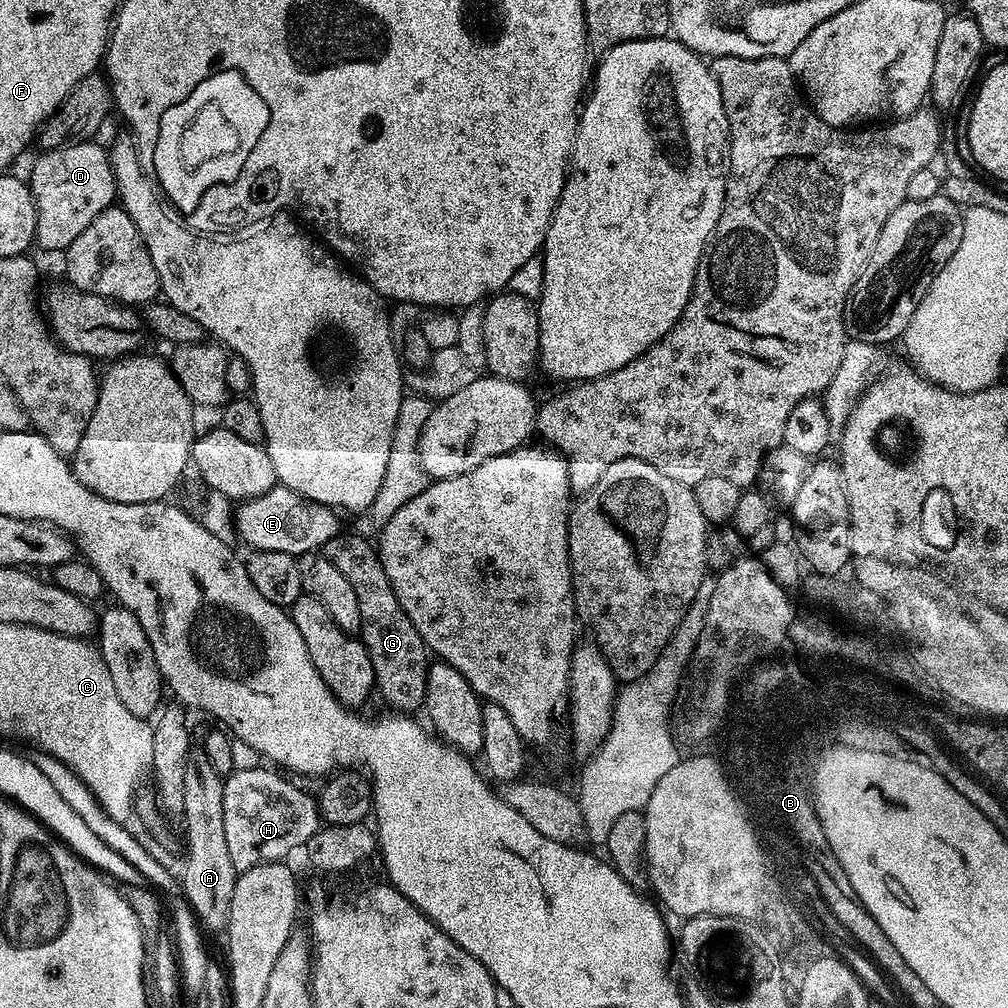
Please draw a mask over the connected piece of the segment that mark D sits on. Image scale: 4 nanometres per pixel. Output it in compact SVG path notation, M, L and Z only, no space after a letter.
M85 142L83 144L67 144L61 148L49 148L41 151L40 157L32 164L32 177L27 177L26 183L32 190L34 206L36 207L36 228L34 244L38 249L45 248L48 252L67 250L70 242L90 226L90 222L98 214L102 214L104 208L113 207L117 199L116 183L114 182L114 170L110 166L108 157L109 149L103 148L97 142Z

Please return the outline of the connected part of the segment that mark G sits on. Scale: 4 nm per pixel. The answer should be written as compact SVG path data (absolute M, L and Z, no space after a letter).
M341 534L336 536L329 544L325 544L322 554L346 574L346 579L350 581L350 586L354 586L354 594L358 594L358 610L362 613L360 623L359 639L363 640L366 650L370 654L370 662L374 666L376 675L375 691L380 692L380 696L389 704L389 709L395 710L400 714L415 713L415 708L419 709L424 702L426 694L426 682L428 681L428 665L430 663L430 653L424 639L414 630L414 622L402 610L398 598L394 594L394 586L390 586L390 578L386 578L386 570L382 570L380 553L377 545L372 544L364 536L347 536Z

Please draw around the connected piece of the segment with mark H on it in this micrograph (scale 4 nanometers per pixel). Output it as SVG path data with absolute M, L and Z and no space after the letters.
M268 766L238 769L223 777L222 819L226 825L226 846L230 850L230 862L234 862L237 873L248 871L259 864L283 861L295 848L296 851L303 849L306 841L322 826L316 796L291 784L287 775L265 767Z

